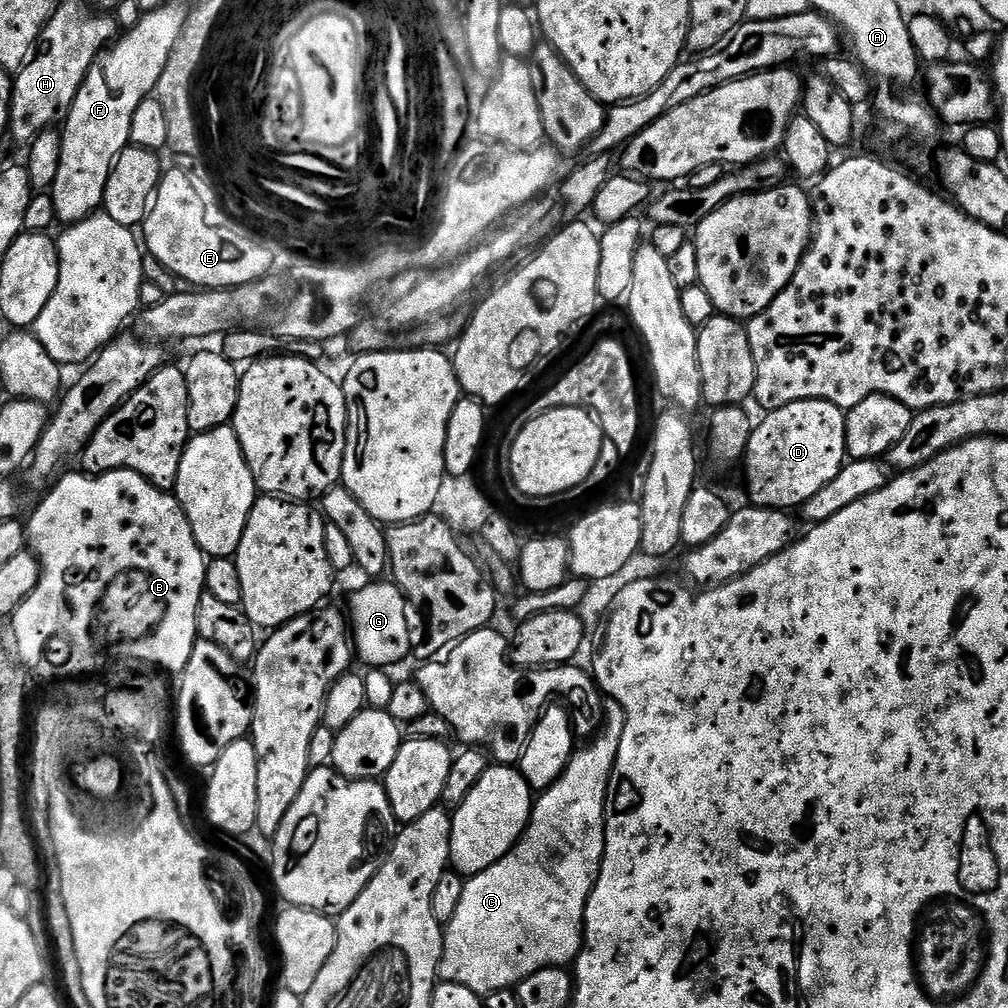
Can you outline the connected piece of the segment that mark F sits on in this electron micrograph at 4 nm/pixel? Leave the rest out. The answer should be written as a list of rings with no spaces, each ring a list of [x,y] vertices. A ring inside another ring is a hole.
[[[172,2],[143,13],[139,17],[141,20],[125,36],[123,33],[111,45],[107,55],[97,59],[85,76],[84,85],[78,90],[62,124],[58,174],[50,189],[56,218],[61,225],[85,220],[103,205],[108,175],[122,150],[130,144],[130,122],[134,110],[155,93],[166,60],[189,15],[189,9]]]

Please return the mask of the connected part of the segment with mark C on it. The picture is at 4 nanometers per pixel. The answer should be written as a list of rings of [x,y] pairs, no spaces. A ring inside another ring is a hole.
[[[605,699],[602,704],[602,723],[599,725],[598,731],[585,743],[589,743],[585,748],[580,746],[573,751],[570,762],[558,778],[558,782],[554,782],[544,792],[535,797],[532,806],[532,817],[528,819],[528,826],[524,830],[524,835],[516,841],[514,847],[501,860],[494,862],[494,866],[482,870],[477,876],[471,877],[465,883],[462,890],[462,902],[458,902],[458,910],[454,910],[454,918],[448,920],[442,932],[439,975],[447,983],[461,984],[467,988],[487,990],[488,992],[496,992],[500,988],[515,989],[520,981],[530,978],[530,974],[534,974],[543,968],[563,968],[571,965],[576,957],[580,955],[580,948],[584,945],[586,906],[596,885],[596,880],[600,877],[600,863],[604,857],[604,807],[608,797],[608,783],[612,777],[612,768],[616,765],[616,759],[618,758],[618,746],[622,746],[623,729],[624,711],[622,706],[618,706],[618,702]]]

